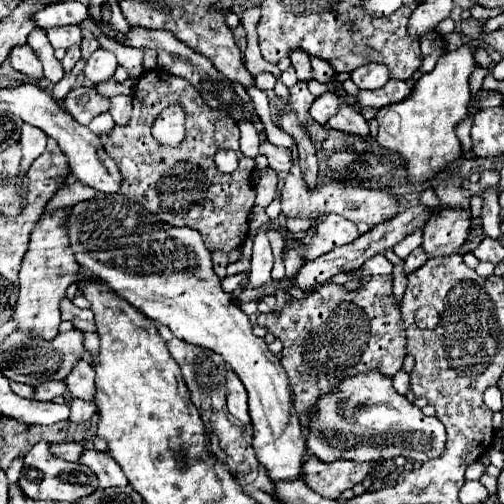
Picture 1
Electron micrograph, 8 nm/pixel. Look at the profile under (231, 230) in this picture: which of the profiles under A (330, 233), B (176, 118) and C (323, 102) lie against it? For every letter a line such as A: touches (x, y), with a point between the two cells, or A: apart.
A: apart
B: touches (185, 126)
C: apart

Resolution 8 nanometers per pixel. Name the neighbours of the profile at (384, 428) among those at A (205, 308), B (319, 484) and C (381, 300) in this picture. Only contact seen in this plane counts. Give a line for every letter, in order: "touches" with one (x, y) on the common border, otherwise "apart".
A: touches (305, 443)
B: touches (338, 458)
C: touches (337, 386)

